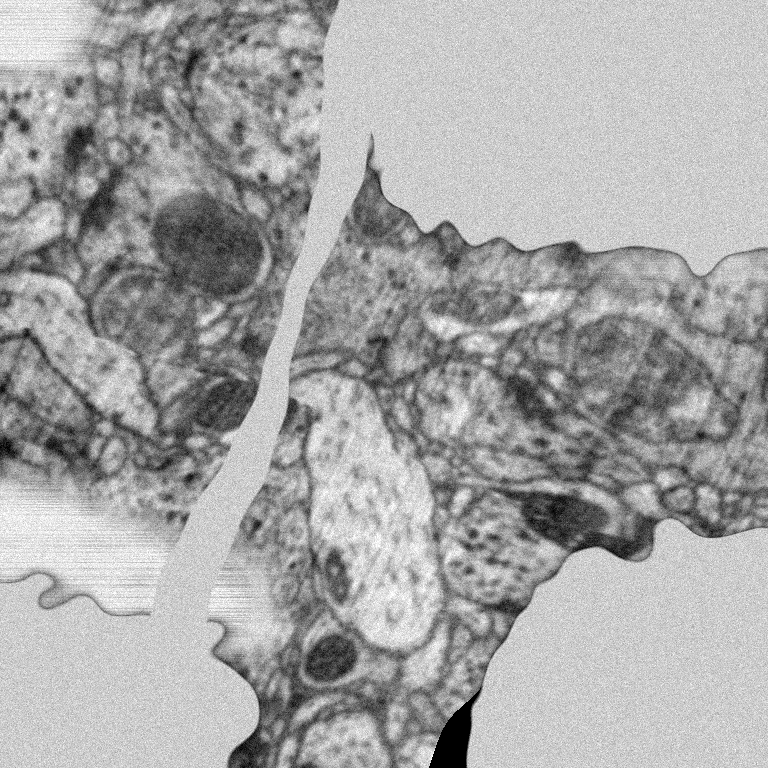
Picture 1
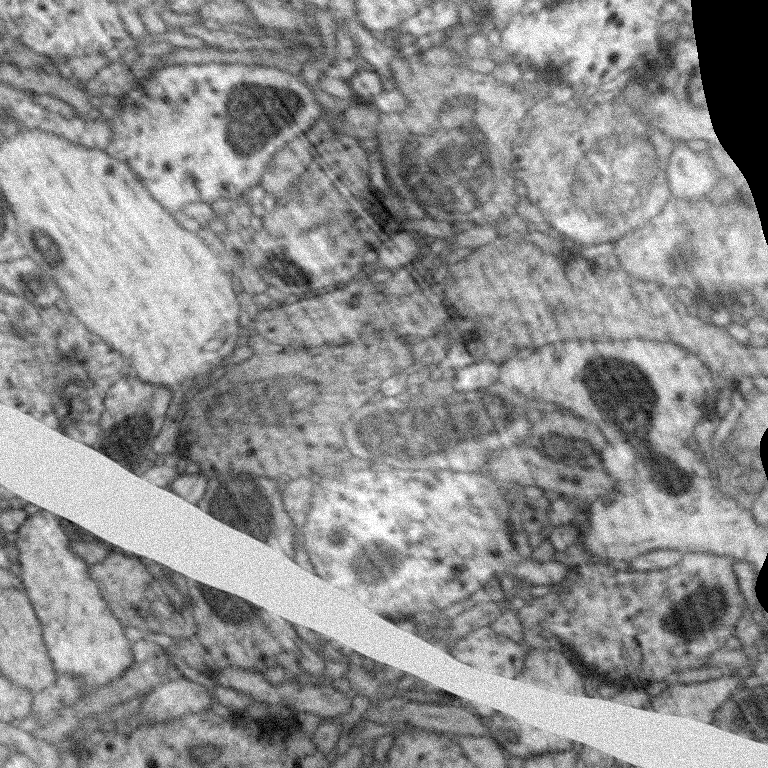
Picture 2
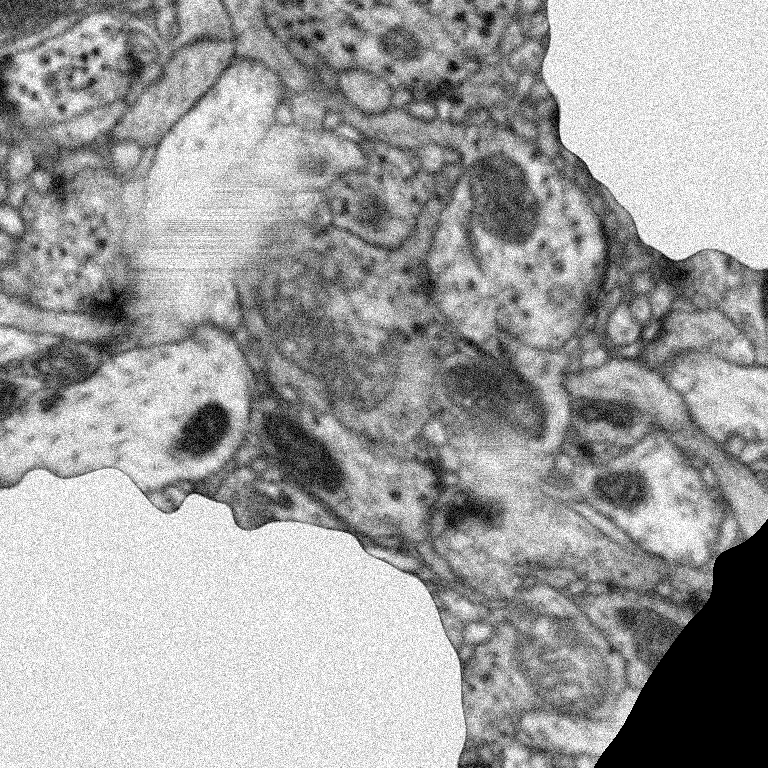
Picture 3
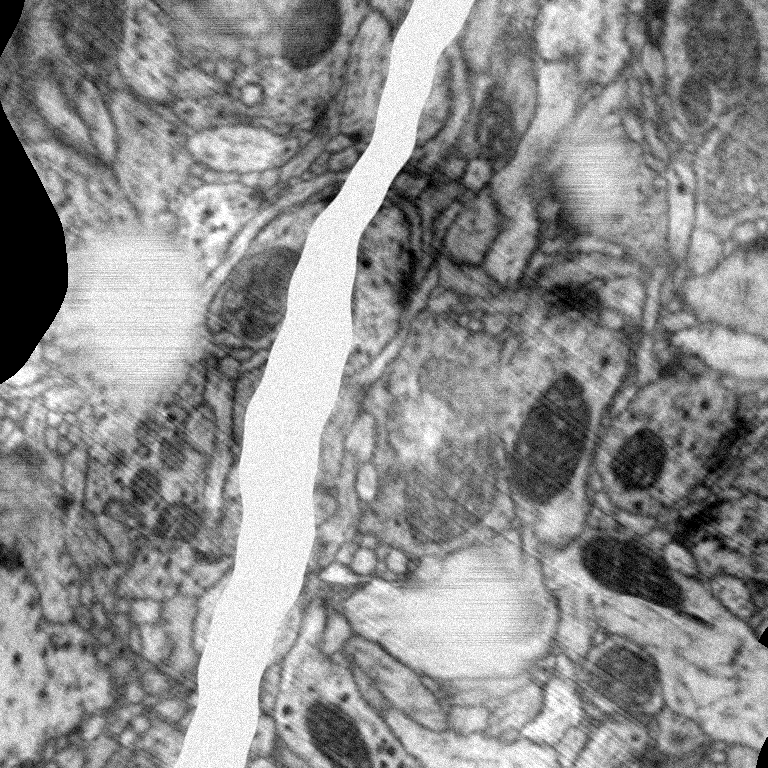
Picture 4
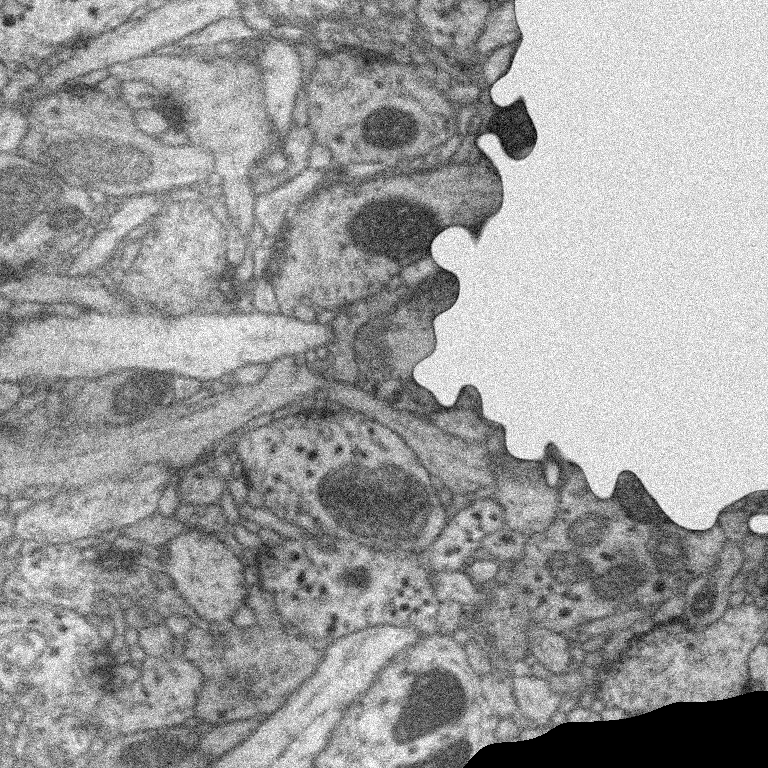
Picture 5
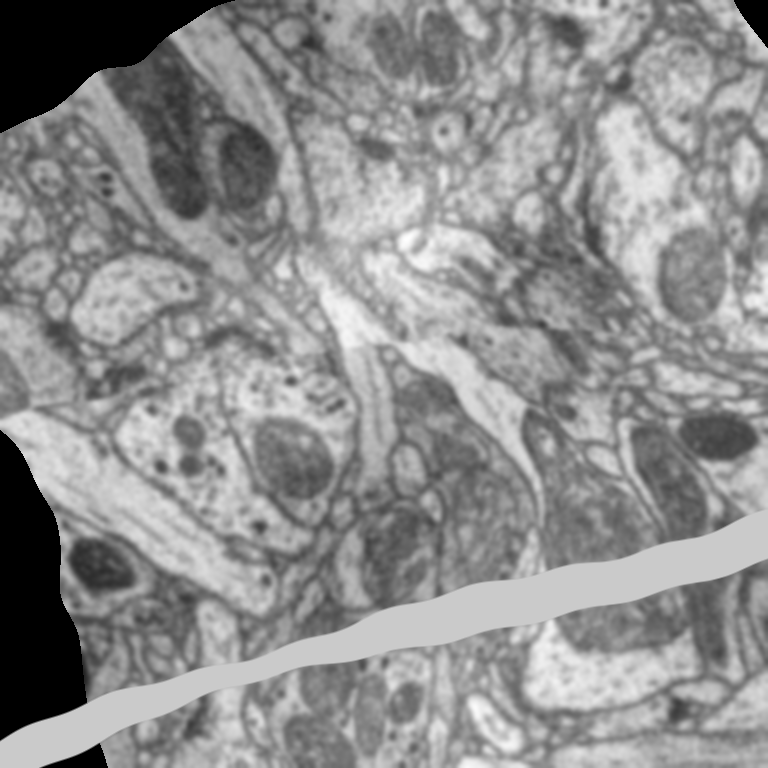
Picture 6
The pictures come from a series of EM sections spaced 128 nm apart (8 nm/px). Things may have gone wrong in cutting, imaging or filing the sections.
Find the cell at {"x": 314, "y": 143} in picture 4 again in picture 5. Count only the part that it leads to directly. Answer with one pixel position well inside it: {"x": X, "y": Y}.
{"x": 154, "y": 530}

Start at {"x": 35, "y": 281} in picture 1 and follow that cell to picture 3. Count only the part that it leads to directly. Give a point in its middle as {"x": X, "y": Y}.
{"x": 193, "y": 159}

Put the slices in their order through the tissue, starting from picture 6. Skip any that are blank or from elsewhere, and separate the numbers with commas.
6, 5, 4, 3, 2, 1

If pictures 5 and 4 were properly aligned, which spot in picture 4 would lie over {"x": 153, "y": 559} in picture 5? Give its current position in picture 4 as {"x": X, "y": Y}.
{"x": 308, "y": 119}

